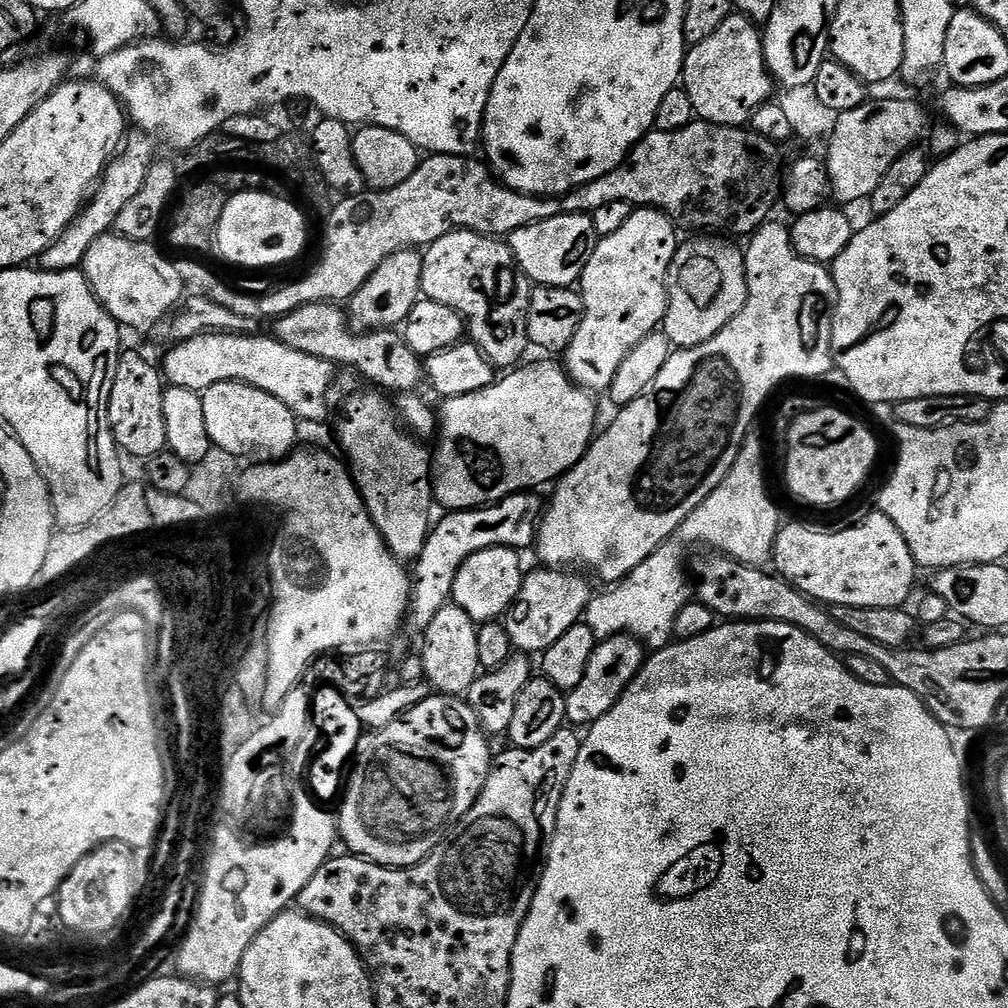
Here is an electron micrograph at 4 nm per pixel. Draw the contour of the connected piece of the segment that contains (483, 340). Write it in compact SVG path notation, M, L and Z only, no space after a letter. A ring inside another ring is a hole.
M461 230L446 234L438 238L438 242L427 245L423 258L423 295L434 302L442 302L442 306L450 306L462 317L471 343L477 344L484 351L485 358L491 362L493 368L497 370L515 369L525 359L523 358L524 351L530 348L528 311L534 285L517 264L516 255L511 247L503 239Z

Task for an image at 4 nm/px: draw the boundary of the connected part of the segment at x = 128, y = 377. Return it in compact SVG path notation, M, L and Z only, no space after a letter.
M121 351L116 377L108 394L108 425L121 453L151 458L168 447L163 396L166 381L161 369L156 368L140 352Z

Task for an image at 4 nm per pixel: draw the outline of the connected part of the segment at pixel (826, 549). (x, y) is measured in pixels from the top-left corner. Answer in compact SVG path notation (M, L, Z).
M876 510L873 516L868 516L864 520L864 524L856 524L853 528L844 528L841 532L823 532L820 528L811 528L808 524L788 524L785 523L780 529L780 533L776 536L776 546L774 549L774 565L775 571L783 576L789 584L793 584L800 592L805 592L811 600L823 602L828 606L836 608L902 608L909 602L912 596L912 587L916 584L916 572L918 573L918 565L914 554L910 550L910 546L906 546L906 538L902 538L902 530L898 530L898 526L894 526L894 522L890 522L890 518L886 518L884 513Z

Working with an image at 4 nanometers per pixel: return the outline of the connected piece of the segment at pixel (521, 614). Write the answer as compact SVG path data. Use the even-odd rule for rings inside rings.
M540 566L537 569L537 572L529 571L525 575L518 598L513 602L510 609L510 614L505 615L502 620L513 649L520 654L533 654L532 652L542 654L550 646L554 646L554 642L558 642L558 638L562 638L562 634L566 634L566 630L570 630L574 625L581 623L584 611L587 610L594 595L594 589L582 577L575 576L572 573L575 571L547 566Z

